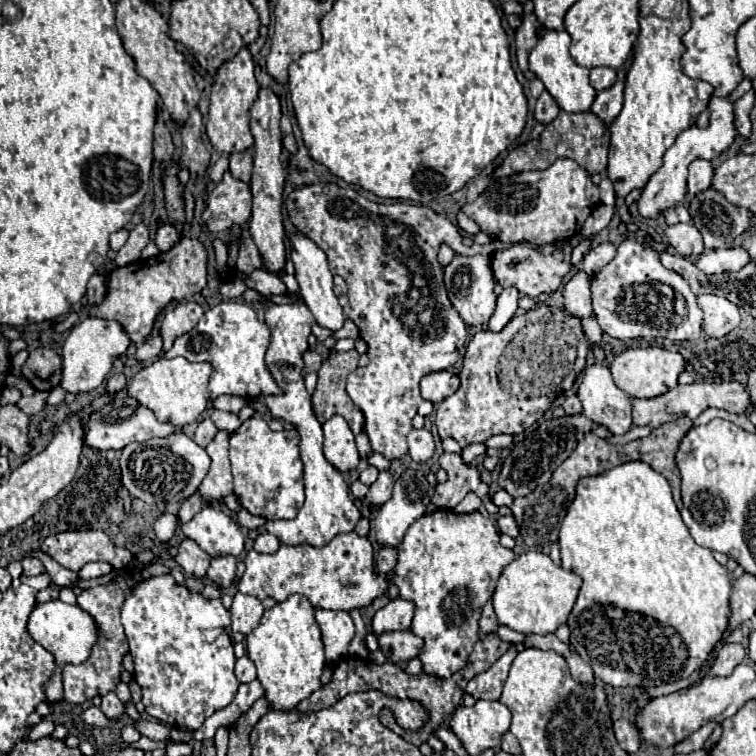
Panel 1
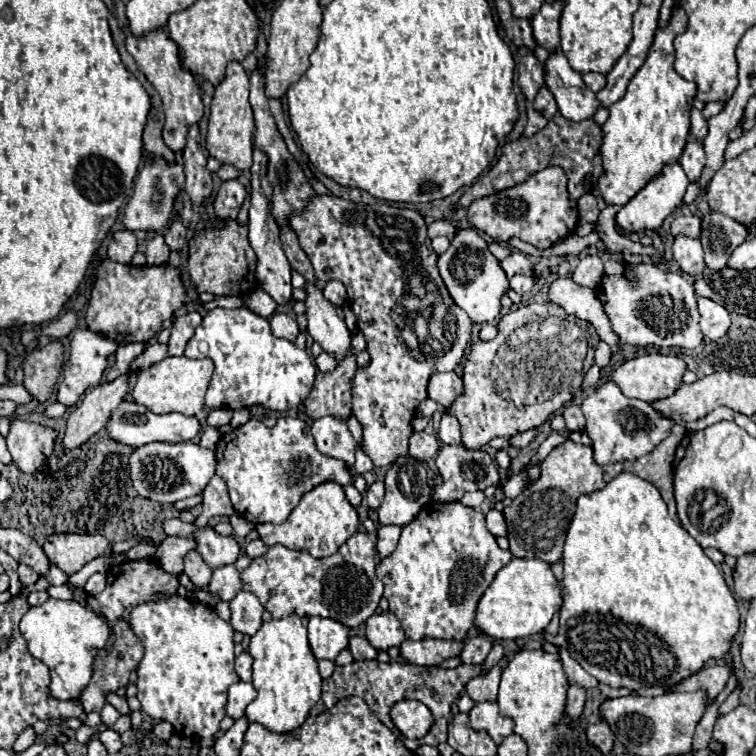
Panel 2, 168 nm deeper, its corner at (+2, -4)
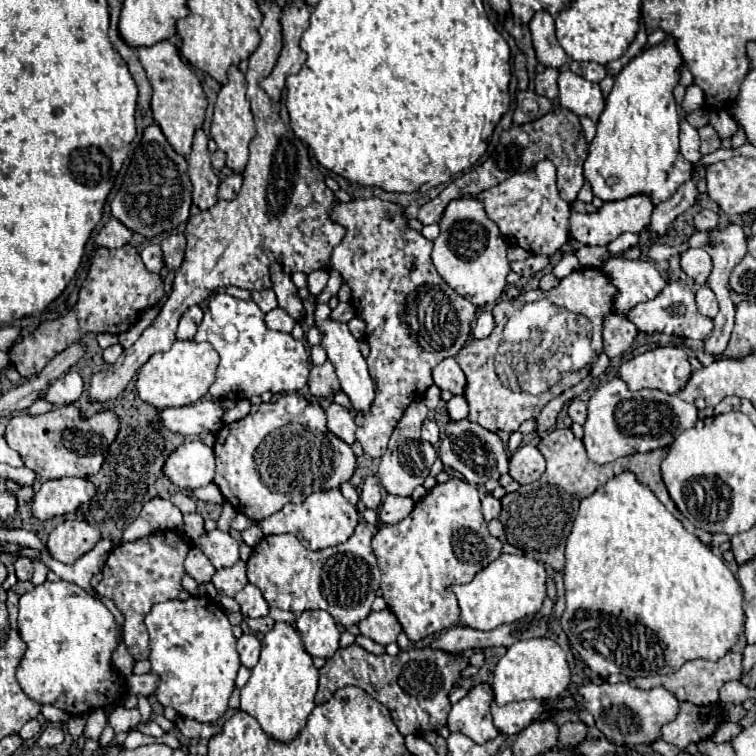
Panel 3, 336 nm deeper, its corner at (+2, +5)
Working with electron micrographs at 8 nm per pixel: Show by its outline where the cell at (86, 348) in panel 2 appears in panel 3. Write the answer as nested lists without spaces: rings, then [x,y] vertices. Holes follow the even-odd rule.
[[[62,374],[56,382],[52,382],[52,386],[46,392],[46,400],[50,400],[54,406],[62,406],[62,404],[72,404],[74,400],[80,398],[84,390],[84,382],[80,374]]]

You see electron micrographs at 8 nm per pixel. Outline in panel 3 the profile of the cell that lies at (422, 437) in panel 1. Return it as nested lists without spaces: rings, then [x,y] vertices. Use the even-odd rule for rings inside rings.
[[[428,418],[424,420],[424,424],[422,424],[422,440],[430,442],[430,444],[438,444],[440,432],[438,432],[438,426],[436,426],[434,420],[428,420]]]

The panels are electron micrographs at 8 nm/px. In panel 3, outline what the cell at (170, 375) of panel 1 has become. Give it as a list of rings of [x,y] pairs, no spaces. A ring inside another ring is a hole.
[[[176,340],[168,352],[154,354],[140,370],[136,380],[138,396],[152,404],[154,408],[164,406],[188,406],[198,402],[214,382],[214,372],[218,368],[218,354],[210,342],[182,342]]]

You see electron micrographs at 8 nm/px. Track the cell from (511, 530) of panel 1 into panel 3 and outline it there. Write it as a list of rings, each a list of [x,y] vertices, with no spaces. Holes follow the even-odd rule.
[[[486,494],[486,498],[482,500],[482,514],[484,514],[486,522],[498,518],[500,516],[500,500],[496,500],[492,494]]]

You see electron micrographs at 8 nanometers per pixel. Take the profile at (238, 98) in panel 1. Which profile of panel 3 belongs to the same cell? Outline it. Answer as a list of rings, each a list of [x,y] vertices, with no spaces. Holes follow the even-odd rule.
[[[232,66],[228,70],[228,82],[220,88],[216,104],[214,104],[214,118],[212,118],[212,128],[210,134],[214,142],[218,144],[218,150],[226,152],[228,160],[226,166],[232,168],[236,174],[242,174],[246,162],[248,162],[248,144],[256,134],[252,112],[250,112],[250,102],[246,98],[246,78],[240,72],[238,66]]]

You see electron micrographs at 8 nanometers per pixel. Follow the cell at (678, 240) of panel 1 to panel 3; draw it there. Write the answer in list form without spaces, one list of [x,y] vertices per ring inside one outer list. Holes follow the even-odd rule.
[[[686,248],[680,254],[680,266],[686,272],[688,278],[692,278],[696,284],[706,284],[710,270],[712,270],[712,260],[702,248]]]

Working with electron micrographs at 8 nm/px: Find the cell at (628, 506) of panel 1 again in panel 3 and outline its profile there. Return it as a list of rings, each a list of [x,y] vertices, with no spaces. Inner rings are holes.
[[[630,470],[610,478],[594,494],[582,498],[566,540],[564,584],[566,610],[560,626],[578,656],[600,676],[670,674],[694,658],[718,660],[736,644],[744,624],[742,588],[734,574]]]

